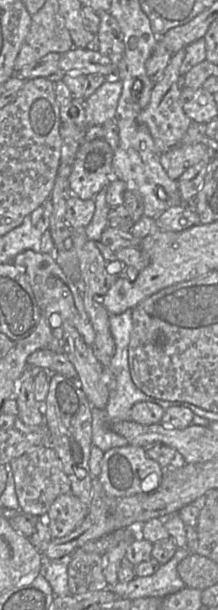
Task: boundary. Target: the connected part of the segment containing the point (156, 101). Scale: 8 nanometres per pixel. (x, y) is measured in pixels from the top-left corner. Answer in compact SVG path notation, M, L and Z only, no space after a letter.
M185 48L180 49L172 55L162 77L155 83L151 91L148 105L137 116L138 123L147 127L157 151L162 153L177 146L193 122L184 112L180 99L182 91L180 66L184 56Z

